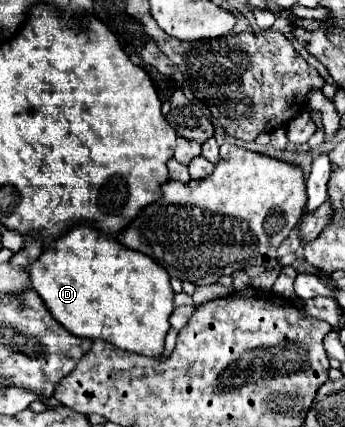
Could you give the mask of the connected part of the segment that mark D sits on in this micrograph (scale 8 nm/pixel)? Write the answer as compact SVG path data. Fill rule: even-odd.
M82 224L50 242L28 270L32 288L70 334L108 340L144 356L162 354L168 318L174 310L174 290L168 272L150 256Z

